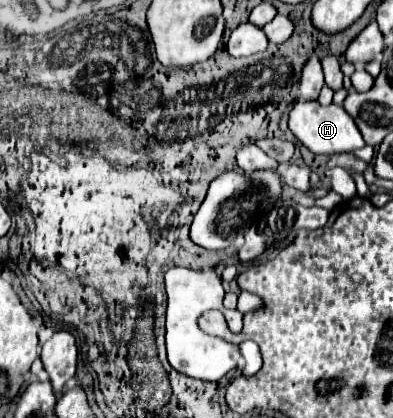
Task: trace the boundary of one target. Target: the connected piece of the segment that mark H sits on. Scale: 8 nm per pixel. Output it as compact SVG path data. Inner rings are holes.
M318 101L312 103L296 103L290 111L288 127L294 133L294 137L304 143L312 153L316 155L334 155L334 153L352 153L360 147L364 147L364 139L354 123L354 119L342 109L342 105L326 105L322 107Z

